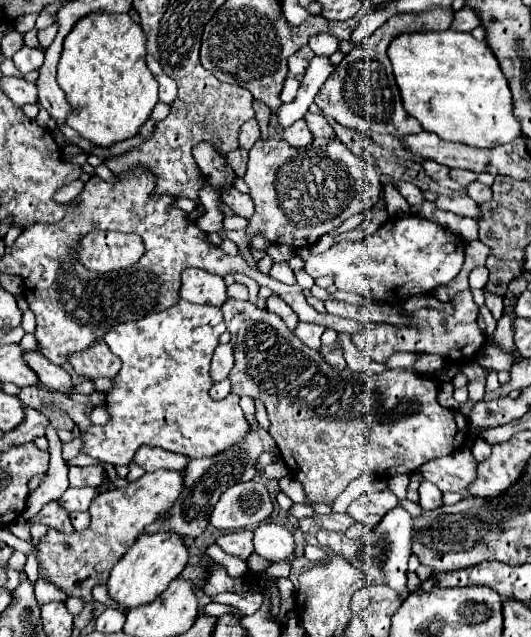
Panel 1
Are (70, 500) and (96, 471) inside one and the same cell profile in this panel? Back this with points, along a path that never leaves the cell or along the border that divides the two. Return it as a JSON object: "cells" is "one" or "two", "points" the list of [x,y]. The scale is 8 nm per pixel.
{"cells":"two","points":[[69,487],[92,487],[96,489]]}

